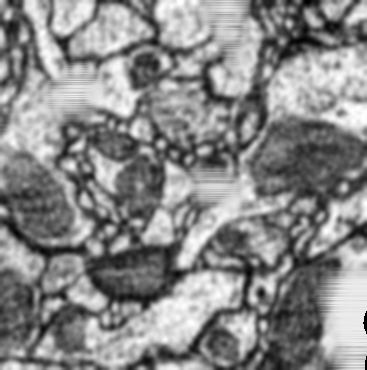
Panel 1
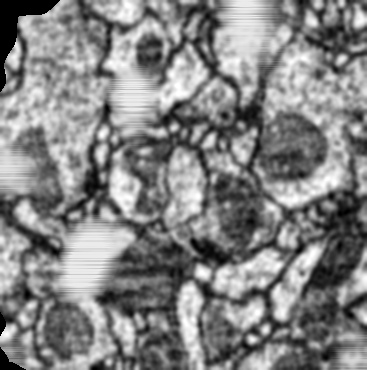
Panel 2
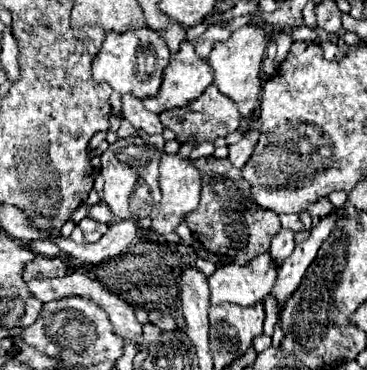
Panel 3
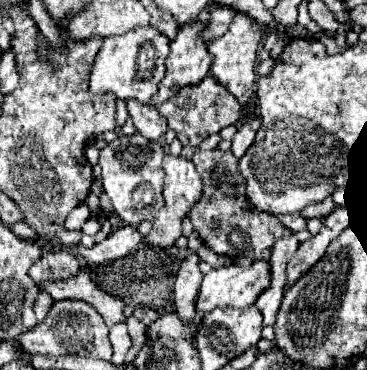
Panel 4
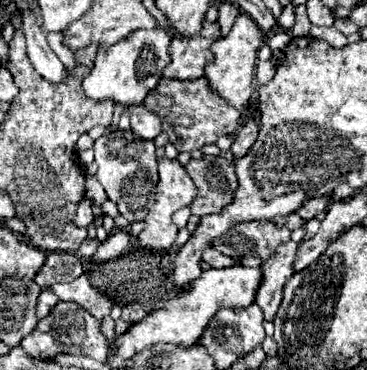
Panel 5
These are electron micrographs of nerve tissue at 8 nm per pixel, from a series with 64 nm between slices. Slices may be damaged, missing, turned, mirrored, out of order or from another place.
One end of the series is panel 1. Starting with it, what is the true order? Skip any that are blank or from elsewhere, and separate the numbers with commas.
1, 5, 4, 3, 2

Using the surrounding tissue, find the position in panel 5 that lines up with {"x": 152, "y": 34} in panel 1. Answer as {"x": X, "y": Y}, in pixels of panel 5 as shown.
{"x": 153, "y": 25}

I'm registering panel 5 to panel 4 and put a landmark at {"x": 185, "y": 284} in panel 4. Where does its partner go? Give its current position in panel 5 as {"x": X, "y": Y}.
{"x": 184, "y": 282}

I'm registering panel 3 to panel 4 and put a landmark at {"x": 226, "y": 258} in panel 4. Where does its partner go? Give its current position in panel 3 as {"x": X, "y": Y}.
{"x": 227, "y": 258}

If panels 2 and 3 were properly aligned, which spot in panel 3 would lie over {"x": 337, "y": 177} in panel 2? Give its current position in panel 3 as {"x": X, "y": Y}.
{"x": 335, "y": 178}

